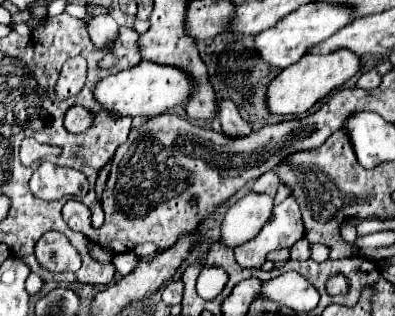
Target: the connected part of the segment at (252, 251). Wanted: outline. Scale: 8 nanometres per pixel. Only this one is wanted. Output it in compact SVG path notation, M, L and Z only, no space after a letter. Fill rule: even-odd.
M289 196L283 204L273 208L273 216L263 230L247 244L237 246L235 258L245 268L261 268L265 256L277 248L291 248L303 238L303 220L297 202Z

